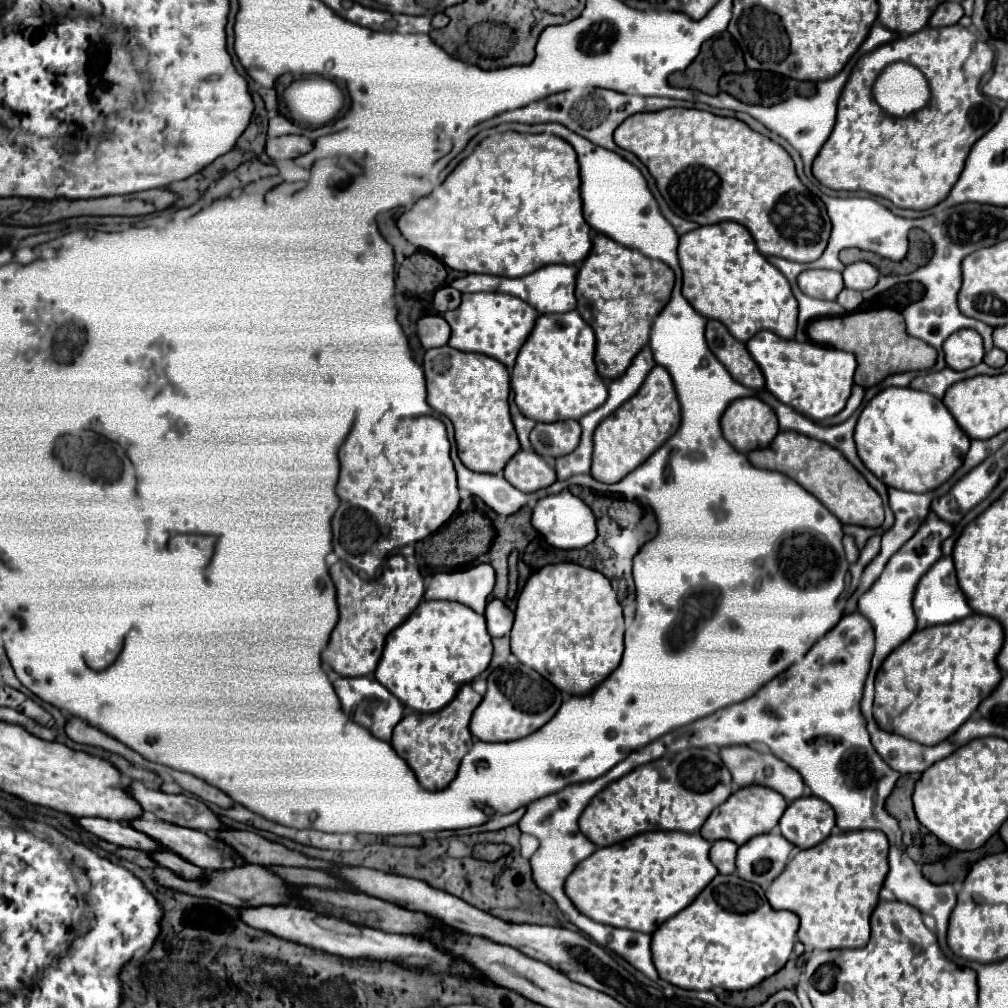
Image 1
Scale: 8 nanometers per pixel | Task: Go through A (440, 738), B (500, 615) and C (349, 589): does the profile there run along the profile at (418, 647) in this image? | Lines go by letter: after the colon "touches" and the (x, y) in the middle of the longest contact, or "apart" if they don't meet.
A: touches (441, 707)
B: touches (486, 627)
C: touches (390, 632)

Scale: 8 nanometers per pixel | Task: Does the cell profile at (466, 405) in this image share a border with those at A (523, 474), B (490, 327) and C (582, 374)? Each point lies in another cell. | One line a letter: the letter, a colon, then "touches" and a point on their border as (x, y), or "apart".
A: touches (508, 460)
B: touches (480, 353)
C: touches (509, 379)

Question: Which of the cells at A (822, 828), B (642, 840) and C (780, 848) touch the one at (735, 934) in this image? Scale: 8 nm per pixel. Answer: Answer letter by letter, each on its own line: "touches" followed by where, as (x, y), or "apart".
A: apart
B: touches (685, 907)
C: touches (748, 880)

